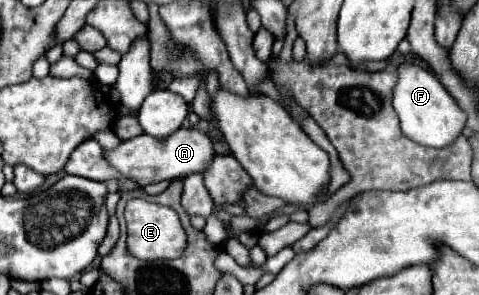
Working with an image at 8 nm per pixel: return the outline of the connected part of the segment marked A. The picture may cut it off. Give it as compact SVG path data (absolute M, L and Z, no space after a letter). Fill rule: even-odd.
M180 128L166 138L166 142L154 140L148 134L134 136L130 140L122 140L114 150L104 150L104 158L112 168L116 168L126 178L134 180L140 186L162 182L162 180L176 180L186 178L196 172L204 172L208 162L214 158L210 138L196 130L196 128Z

